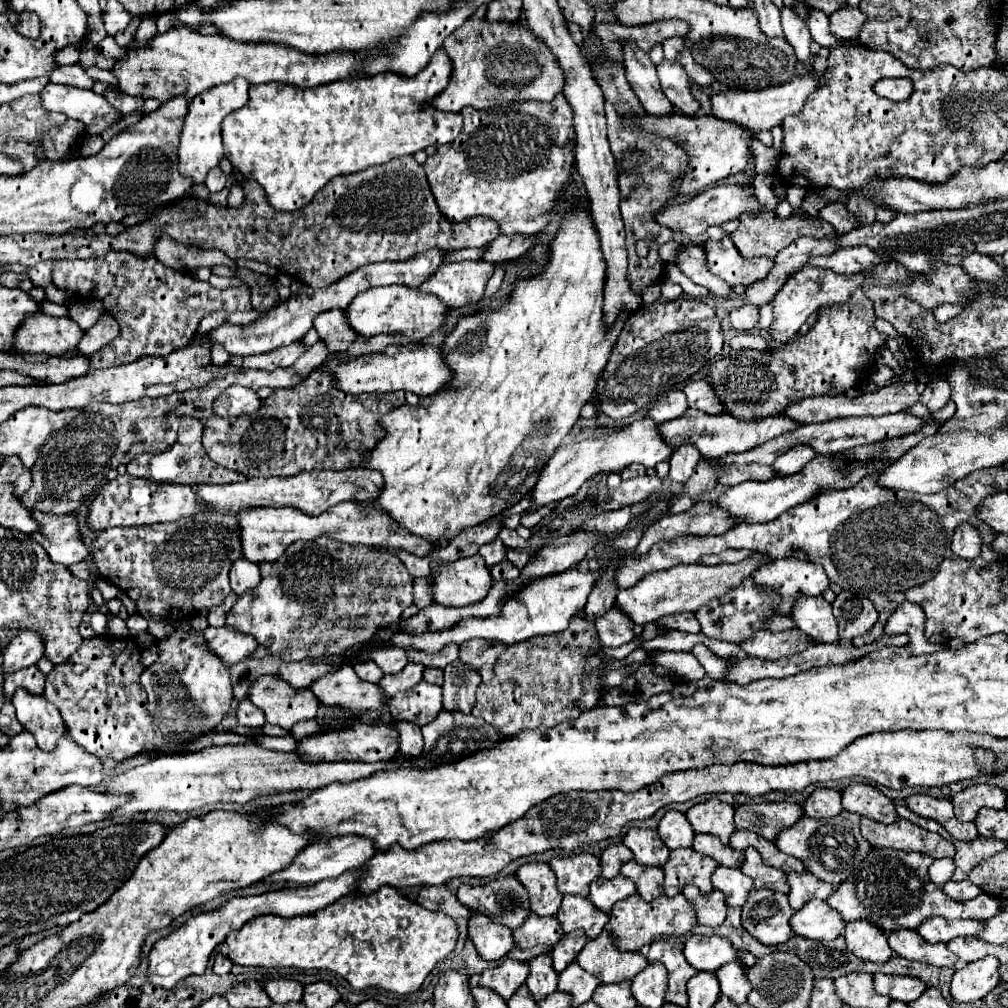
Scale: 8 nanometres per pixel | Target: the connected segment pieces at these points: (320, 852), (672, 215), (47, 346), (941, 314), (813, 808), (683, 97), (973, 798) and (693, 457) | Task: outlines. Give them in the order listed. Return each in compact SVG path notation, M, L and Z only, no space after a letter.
M356 836L336 838L336 842L332 842L332 846L320 846L320 842L316 842L316 844L308 844L300 854L296 854L296 858L292 860L290 866L266 876L262 882L268 882L268 884L280 884L280 882L316 884L326 878L336 878L336 876L344 874L346 870L362 868L374 854L376 852L372 850L372 842L368 842L368 838L356 838Z
M734 184L734 186L712 186L712 188L704 190L704 192L700 192L698 196L694 196L688 202L664 206L662 210L656 212L656 222L660 226L664 226L664 228L670 228L674 232L686 234L688 238L696 238L696 236L704 234L708 226L714 226L714 224L720 226L720 224L724 224L728 220L734 220L740 214L752 212L752 210L764 210L758 204L756 196L754 196L754 188L744 188L740 184Z
M28 314L16 330L12 350L22 354L50 354L60 356L76 348L84 330L70 318L54 318L46 314Z
M943 304L935 308L933 314L938 322L943 323L957 316L962 310L963 307L960 305Z
M818 788L806 798L802 810L810 818L832 818L832 816L838 816L842 812L842 796L836 790Z
M662 60L658 66L656 66L656 72L658 72L658 78L660 78L660 86L662 86L662 92L664 96L674 104L678 106L682 112L690 114L690 112L696 112L700 108L700 104L692 98L690 94L690 80L688 80L688 74L686 70L678 64L678 62L670 62L670 60Z
M976 784L976 786L968 786L962 792L958 792L952 798L954 804L954 812L956 818L960 822L974 822L978 816L980 808L1006 808L1006 792L996 788L996 786L988 786L988 784Z
M684 444L674 451L669 460L669 478L678 483L686 482L701 458L700 452L692 444Z

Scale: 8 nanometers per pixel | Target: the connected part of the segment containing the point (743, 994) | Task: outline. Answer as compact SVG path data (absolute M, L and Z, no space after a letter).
M740 960L722 966L716 972L716 976L720 980L724 996L728 996L736 1004L744 1004L746 1002L746 998L750 994L750 982L746 978L746 968L744 968L744 964Z

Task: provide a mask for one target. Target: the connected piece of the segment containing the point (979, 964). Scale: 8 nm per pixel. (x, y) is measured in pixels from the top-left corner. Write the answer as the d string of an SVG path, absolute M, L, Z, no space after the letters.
M986 956L972 964L964 964L952 976L950 994L954 1002L974 1002L982 1000L1000 982L998 958Z

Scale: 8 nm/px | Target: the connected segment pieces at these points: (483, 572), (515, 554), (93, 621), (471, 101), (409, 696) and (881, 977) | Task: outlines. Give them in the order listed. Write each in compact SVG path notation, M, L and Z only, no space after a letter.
M480 554L434 568L432 580L434 602L444 606L468 606L480 602L492 586L490 570Z
M506 548L506 560L510 560L518 568L524 568L530 562L530 558L532 558L532 554L528 554L528 552L520 552L520 550Z
M96 610L96 612L92 614L92 618L90 618L90 626L92 626L92 630L94 630L96 636L104 636L104 630L106 630L106 616Z
M476 14L444 40L442 50L452 62L452 76L448 86L430 100L436 110L460 112L464 106L488 110L498 106L502 98L512 98L512 94L522 102L550 102L564 88L564 72L554 54L524 26L486 22Z
M422 680L414 688L390 698L388 708L390 708L390 714L394 720L398 720L398 722L406 720L406 722L424 726L424 724L432 722L442 710L440 686Z
M874 974L874 986L878 994L890 996L900 1002L914 1002L926 990L924 982L916 976L898 976L898 974Z

